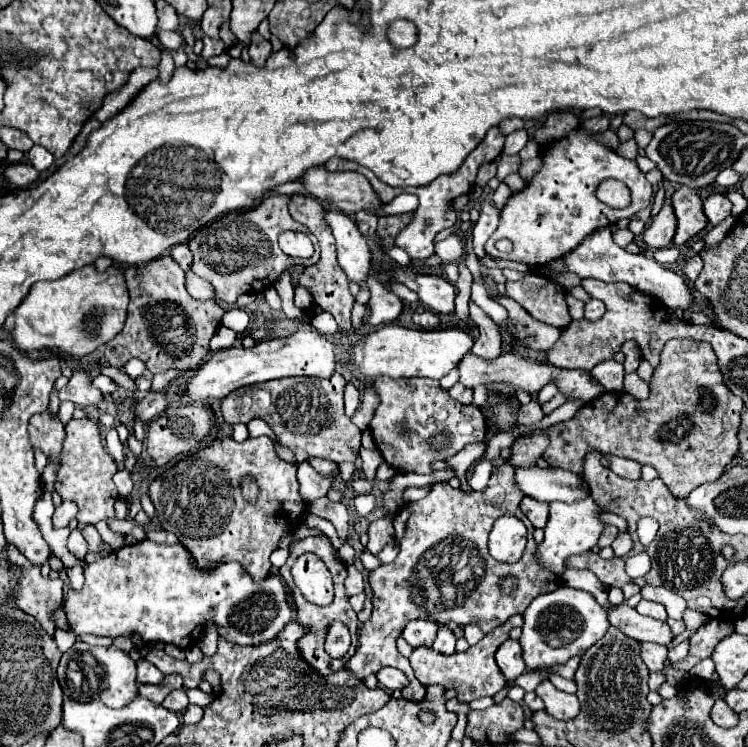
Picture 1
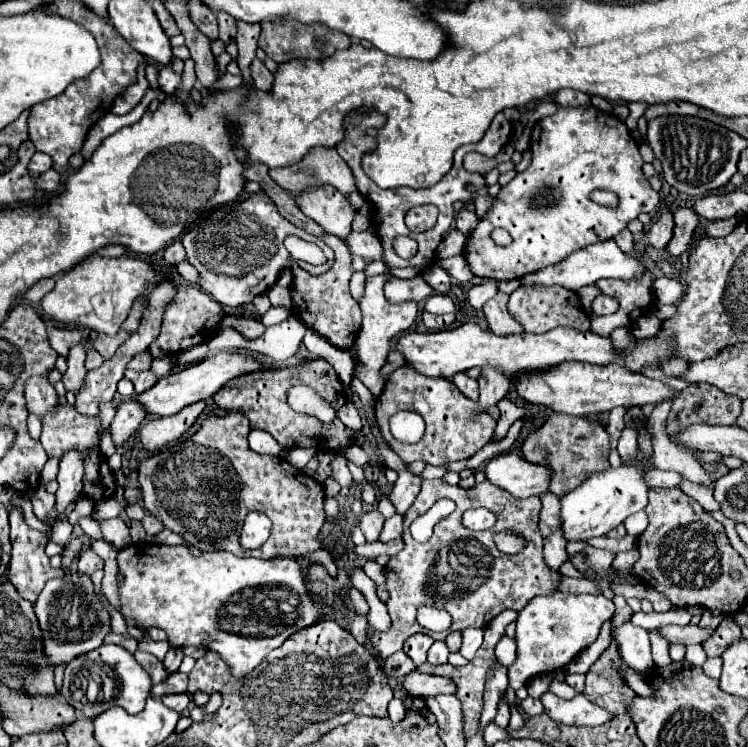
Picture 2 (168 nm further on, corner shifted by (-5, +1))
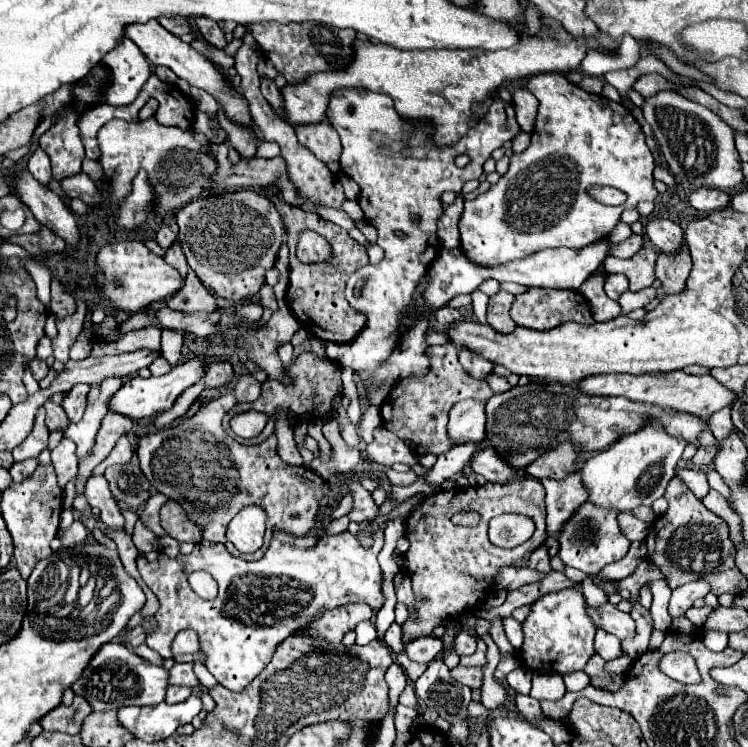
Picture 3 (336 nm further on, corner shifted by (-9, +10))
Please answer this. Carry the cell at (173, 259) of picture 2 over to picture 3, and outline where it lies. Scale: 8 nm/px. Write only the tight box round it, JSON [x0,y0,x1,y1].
[157,225,177,249]

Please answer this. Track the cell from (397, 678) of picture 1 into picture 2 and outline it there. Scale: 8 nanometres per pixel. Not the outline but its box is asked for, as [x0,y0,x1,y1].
[405,670,455,696]

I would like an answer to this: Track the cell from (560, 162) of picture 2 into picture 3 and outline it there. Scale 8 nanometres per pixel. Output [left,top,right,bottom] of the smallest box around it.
[459,73,659,267]

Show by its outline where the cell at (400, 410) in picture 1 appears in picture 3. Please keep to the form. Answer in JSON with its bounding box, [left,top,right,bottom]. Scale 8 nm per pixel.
[381,345,493,457]

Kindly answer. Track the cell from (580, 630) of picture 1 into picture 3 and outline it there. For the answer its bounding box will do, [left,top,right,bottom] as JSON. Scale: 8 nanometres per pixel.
[519,587,595,675]

